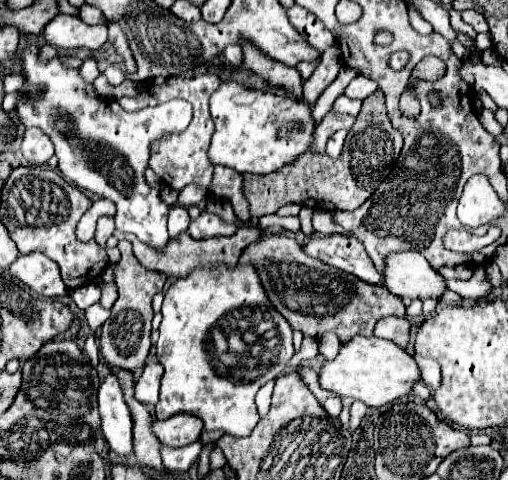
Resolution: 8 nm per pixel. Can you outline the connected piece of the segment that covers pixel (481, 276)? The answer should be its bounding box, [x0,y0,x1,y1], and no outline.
[447,266,491,298]

